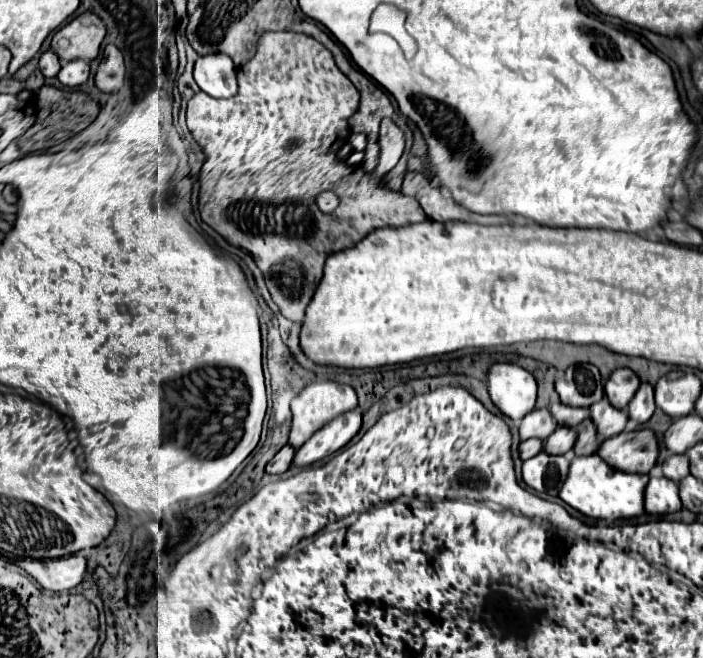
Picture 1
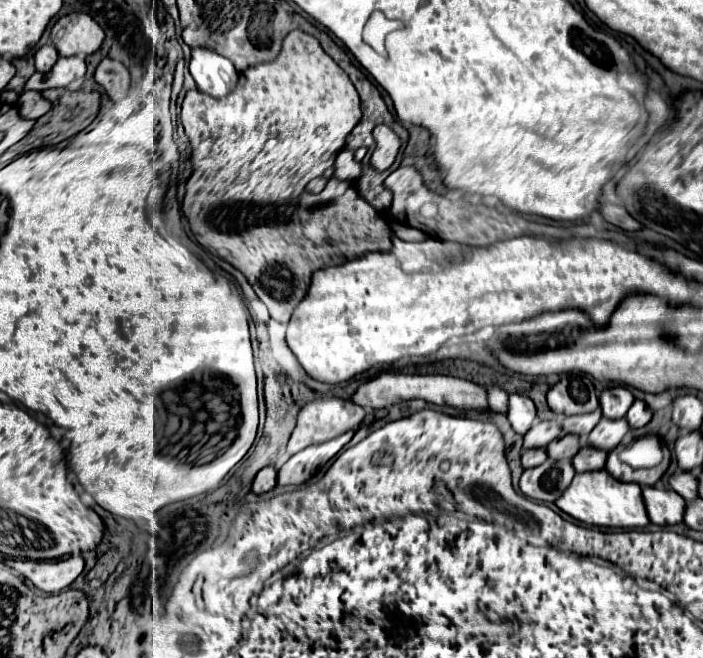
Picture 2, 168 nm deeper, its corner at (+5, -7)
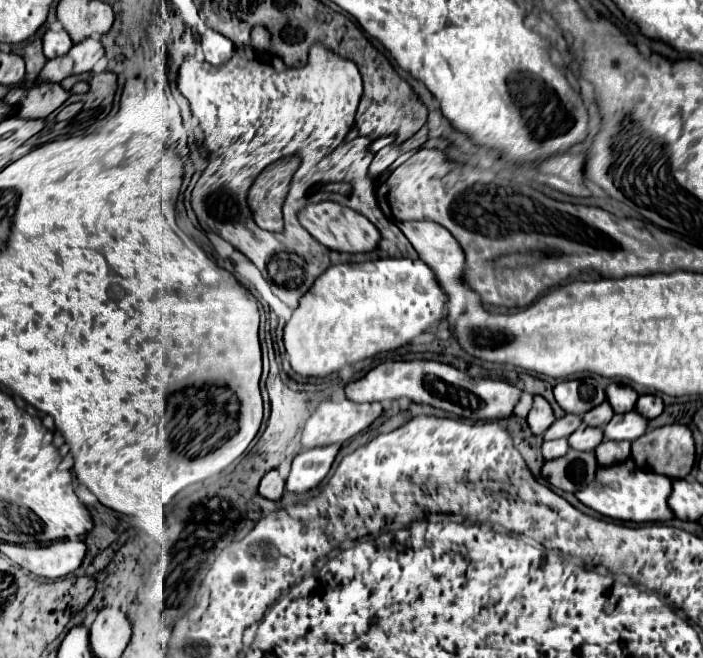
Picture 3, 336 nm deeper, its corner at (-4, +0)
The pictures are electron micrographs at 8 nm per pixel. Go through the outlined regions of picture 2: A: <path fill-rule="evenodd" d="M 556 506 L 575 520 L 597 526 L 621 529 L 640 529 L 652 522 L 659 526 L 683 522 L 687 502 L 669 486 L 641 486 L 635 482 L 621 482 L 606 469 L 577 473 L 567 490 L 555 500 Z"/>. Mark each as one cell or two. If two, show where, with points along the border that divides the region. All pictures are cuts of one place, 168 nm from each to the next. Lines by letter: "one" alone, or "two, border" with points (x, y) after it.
A: two, border (641, 486), (642, 500), (645, 503), (647, 516), (651, 521)

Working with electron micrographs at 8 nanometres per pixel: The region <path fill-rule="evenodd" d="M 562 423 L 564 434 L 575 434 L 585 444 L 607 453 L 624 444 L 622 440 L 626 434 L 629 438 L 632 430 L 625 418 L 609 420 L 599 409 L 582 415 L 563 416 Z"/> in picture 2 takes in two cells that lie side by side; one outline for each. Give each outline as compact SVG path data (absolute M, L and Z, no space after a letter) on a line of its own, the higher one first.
M599 409L582 415L563 416L563 433L575 434L582 441L586 441L587 436L590 435L590 432L597 426L602 417L601 410Z
M602 417L590 435L587 436L585 444L609 453L618 445L624 444L625 441L622 440L626 438L626 434L629 438L631 430L625 418L609 420L609 418Z

